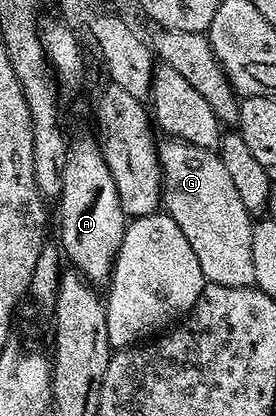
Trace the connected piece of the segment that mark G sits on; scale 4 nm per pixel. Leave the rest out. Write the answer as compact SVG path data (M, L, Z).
M167 138L158 145L158 158L162 171L164 211L171 215L187 238L206 281L223 284L224 287L254 285L251 249L254 219L243 206L239 191L220 155L181 139Z

